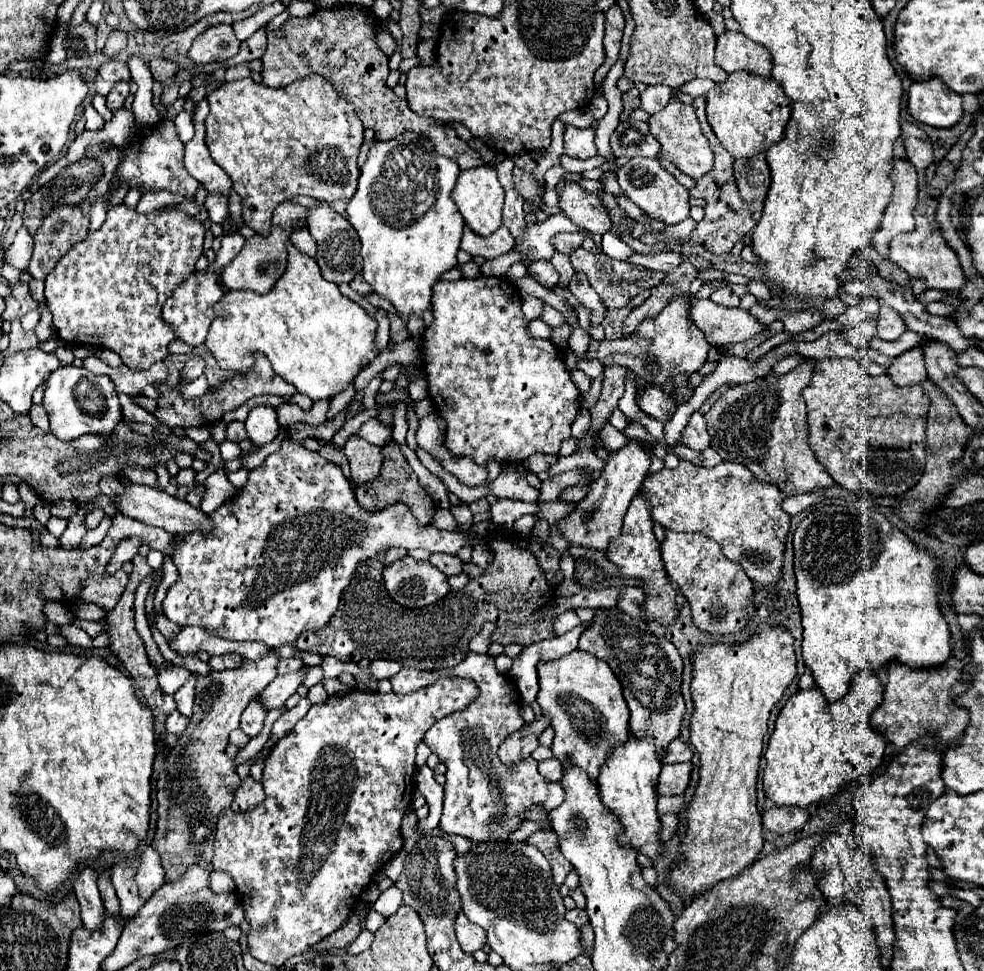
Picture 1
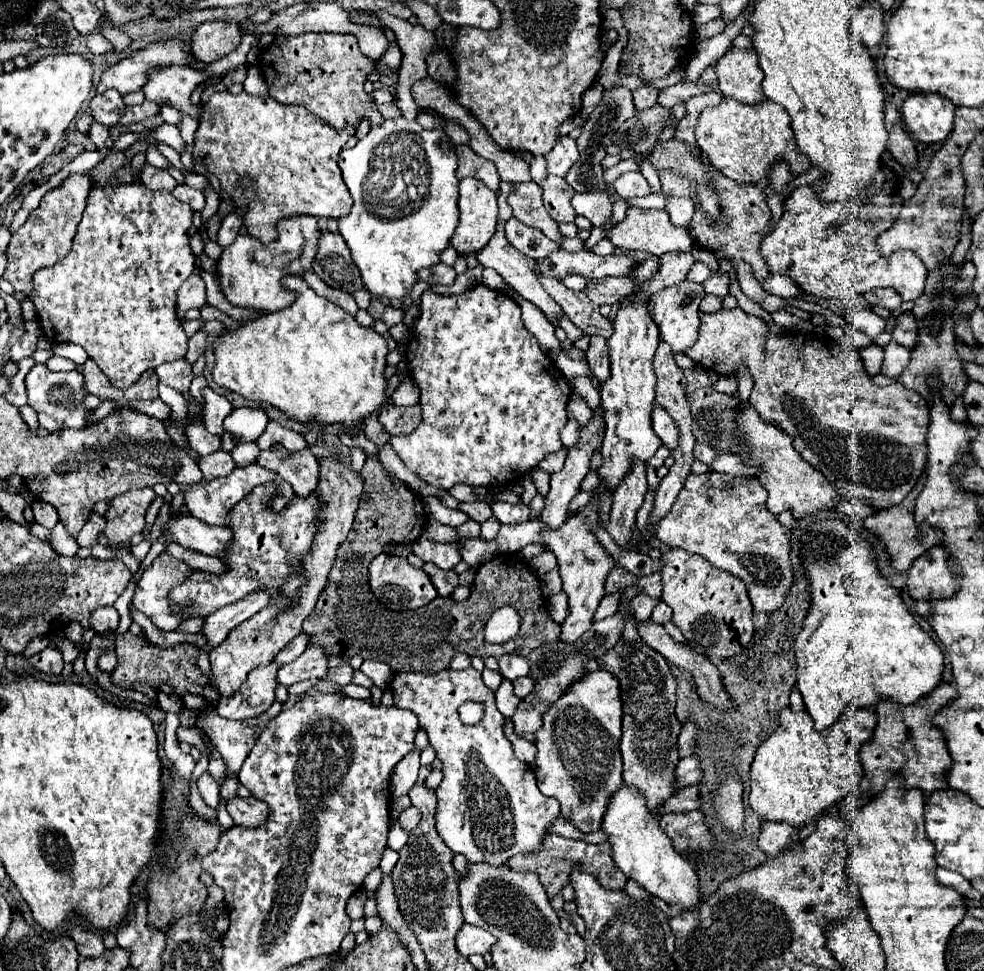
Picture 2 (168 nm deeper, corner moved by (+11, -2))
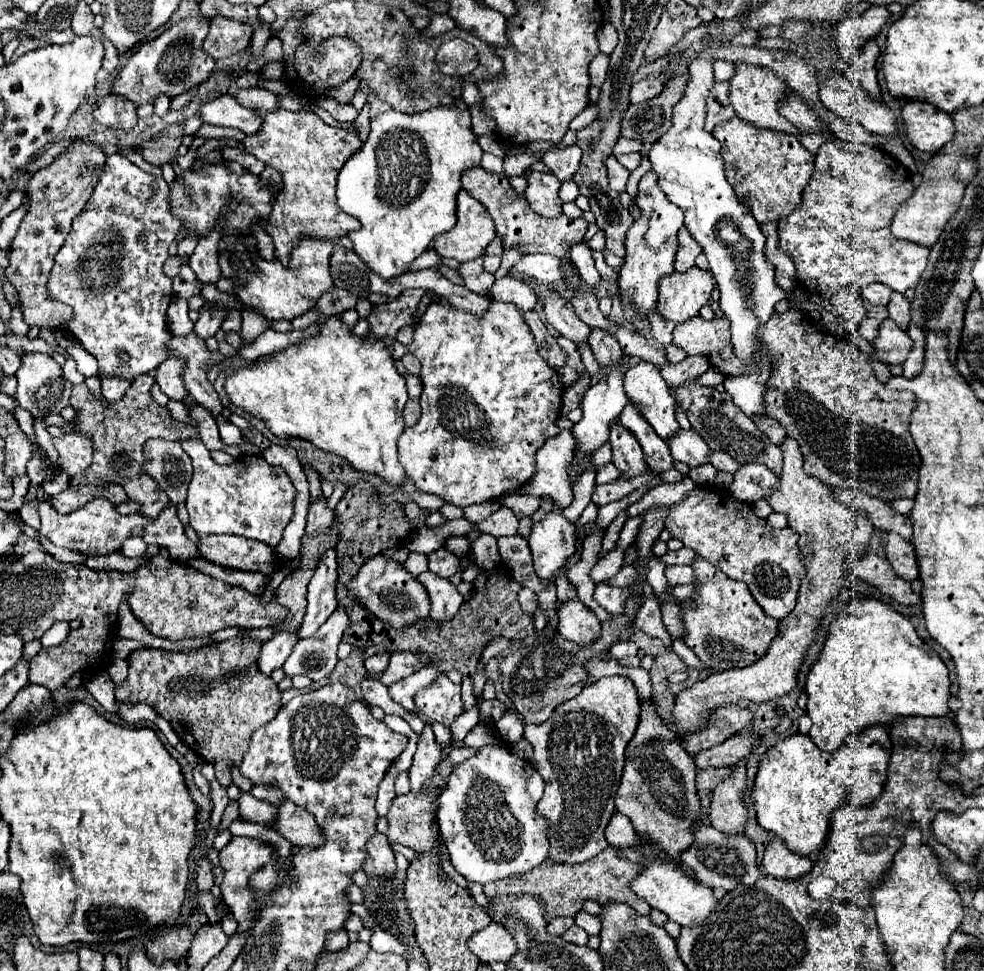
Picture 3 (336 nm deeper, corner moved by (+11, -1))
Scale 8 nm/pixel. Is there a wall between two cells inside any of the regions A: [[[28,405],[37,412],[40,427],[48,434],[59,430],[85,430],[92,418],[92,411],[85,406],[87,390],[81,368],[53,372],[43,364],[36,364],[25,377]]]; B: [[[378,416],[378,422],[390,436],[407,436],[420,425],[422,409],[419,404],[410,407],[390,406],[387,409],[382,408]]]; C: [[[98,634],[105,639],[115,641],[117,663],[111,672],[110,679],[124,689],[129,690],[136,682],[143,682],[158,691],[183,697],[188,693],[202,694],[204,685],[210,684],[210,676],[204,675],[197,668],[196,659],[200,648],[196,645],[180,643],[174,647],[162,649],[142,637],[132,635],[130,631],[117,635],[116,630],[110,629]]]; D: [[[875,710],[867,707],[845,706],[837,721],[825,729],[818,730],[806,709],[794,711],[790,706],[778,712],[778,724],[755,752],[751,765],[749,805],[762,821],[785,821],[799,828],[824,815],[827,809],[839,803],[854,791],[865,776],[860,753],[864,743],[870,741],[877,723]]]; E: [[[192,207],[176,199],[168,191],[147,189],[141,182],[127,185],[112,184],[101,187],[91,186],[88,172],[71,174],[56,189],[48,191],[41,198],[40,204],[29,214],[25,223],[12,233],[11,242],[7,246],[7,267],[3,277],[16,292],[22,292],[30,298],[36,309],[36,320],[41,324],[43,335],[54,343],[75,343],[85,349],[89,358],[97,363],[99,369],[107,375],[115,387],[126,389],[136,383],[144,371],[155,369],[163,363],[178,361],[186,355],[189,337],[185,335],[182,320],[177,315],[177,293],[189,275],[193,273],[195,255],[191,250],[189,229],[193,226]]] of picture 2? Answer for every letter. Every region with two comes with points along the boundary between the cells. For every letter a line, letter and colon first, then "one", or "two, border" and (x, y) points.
A: one
B: one
C: one
D: one
E: two, border (92, 186), (70, 250), (62, 258), (49, 266), (42, 266), (32, 275), (30, 298)

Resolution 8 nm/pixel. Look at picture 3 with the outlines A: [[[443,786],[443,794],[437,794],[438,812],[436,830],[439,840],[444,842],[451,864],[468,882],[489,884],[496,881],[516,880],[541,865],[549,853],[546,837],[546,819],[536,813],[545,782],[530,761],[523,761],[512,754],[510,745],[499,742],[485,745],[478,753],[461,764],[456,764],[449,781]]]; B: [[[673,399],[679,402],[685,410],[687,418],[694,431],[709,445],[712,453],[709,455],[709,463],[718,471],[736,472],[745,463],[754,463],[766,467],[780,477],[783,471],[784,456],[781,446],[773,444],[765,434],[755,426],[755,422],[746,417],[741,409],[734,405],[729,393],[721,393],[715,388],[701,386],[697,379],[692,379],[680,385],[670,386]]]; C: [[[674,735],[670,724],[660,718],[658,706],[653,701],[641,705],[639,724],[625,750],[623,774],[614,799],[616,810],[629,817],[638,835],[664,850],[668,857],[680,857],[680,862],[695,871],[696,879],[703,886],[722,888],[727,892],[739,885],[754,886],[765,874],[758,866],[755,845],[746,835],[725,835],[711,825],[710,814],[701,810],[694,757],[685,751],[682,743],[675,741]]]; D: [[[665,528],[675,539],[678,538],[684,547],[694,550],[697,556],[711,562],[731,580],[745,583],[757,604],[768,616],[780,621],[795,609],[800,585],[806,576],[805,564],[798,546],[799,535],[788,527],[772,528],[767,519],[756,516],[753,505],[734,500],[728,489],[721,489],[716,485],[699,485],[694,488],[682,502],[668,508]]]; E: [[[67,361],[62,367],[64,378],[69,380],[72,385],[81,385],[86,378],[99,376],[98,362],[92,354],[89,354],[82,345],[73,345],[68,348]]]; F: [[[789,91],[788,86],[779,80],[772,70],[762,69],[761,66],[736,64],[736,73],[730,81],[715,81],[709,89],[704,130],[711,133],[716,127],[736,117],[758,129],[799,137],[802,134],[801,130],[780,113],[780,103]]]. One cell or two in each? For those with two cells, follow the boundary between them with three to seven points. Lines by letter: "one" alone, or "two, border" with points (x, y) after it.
A: one
B: two, border (712, 451), (724, 451), (741, 465)
C: two, border (710, 825), (697, 826), (693, 830), (694, 839), (680, 856)
D: one
E: two, border (69, 357), (74, 361), (76, 367), (85, 378)
F: two, border (730, 81), (728, 98), (736, 116)

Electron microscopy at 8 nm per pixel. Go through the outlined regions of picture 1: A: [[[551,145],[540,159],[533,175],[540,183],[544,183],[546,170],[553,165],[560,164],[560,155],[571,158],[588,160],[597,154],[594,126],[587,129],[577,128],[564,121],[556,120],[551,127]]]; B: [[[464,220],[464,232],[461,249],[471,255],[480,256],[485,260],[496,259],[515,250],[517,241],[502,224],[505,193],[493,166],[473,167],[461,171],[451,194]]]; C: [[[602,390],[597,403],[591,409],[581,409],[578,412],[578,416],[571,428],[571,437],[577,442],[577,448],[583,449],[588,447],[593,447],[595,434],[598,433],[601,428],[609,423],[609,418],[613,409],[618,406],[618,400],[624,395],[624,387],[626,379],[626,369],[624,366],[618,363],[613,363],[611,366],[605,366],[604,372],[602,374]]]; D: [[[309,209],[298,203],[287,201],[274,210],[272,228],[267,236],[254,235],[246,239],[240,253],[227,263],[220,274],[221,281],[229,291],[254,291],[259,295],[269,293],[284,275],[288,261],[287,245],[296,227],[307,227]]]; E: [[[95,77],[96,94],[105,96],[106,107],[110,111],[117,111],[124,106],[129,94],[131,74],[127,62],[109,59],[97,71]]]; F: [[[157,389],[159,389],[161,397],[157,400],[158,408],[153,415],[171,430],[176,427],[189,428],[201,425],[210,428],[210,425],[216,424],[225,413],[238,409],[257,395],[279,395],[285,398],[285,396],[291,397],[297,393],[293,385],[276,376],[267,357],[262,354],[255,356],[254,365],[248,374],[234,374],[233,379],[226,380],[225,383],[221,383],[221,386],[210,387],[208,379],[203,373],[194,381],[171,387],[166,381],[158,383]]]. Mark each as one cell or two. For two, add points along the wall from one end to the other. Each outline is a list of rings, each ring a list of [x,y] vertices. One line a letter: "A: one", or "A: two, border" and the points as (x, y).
A: two, border (567, 123), (562, 133), (562, 150), (564, 153)
B: two, border (503, 224), (487, 236), (477, 234), (465, 226)
C: two, border (589, 410), (590, 421), (588, 431), (576, 441)
D: one
E: two, border (129, 83), (124, 80), (116, 82), (106, 96)
F: two, border (181, 384), (178, 390), (179, 394), (187, 399), (201, 396), (210, 387)

